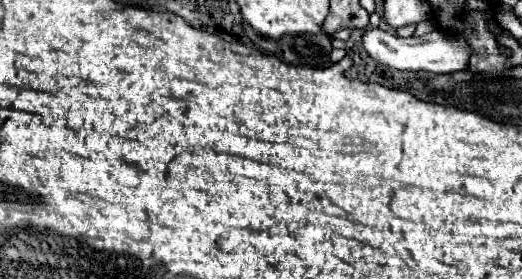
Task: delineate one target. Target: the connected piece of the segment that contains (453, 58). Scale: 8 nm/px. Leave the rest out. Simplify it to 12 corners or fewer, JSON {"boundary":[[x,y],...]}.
{"boundary":[[381,28],[361,38],[367,54],[395,70],[459,72],[463,38],[433,30],[399,38]]}

